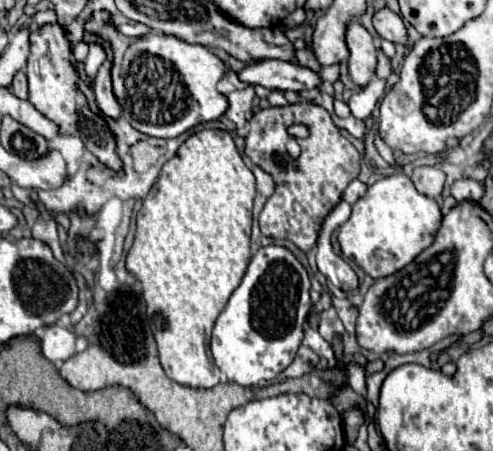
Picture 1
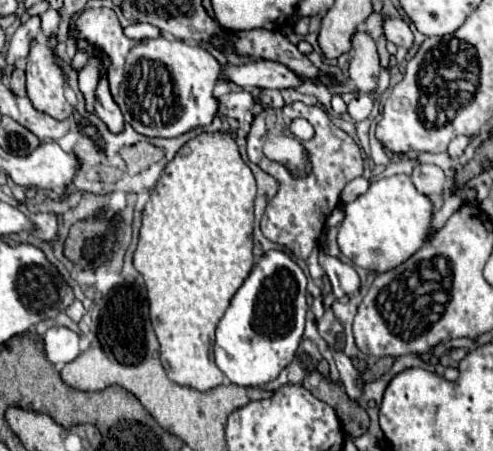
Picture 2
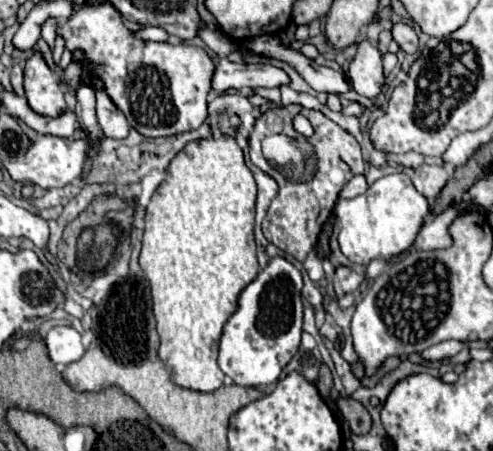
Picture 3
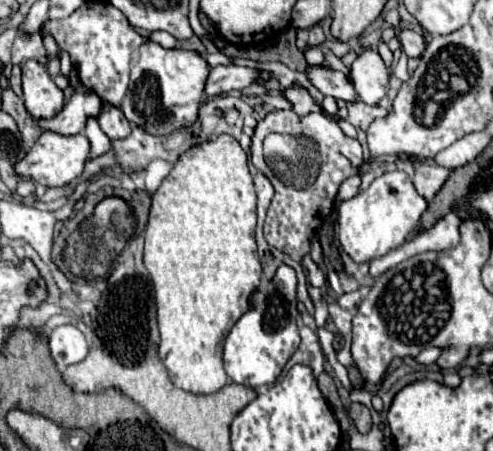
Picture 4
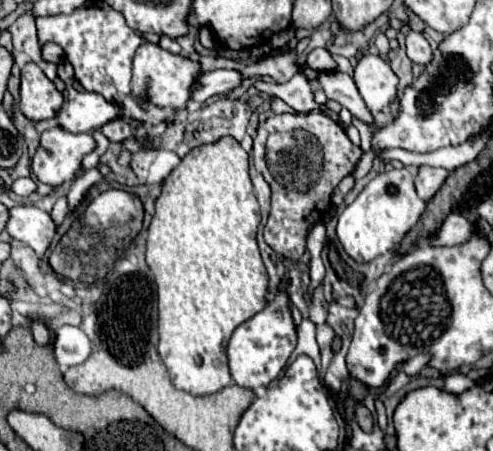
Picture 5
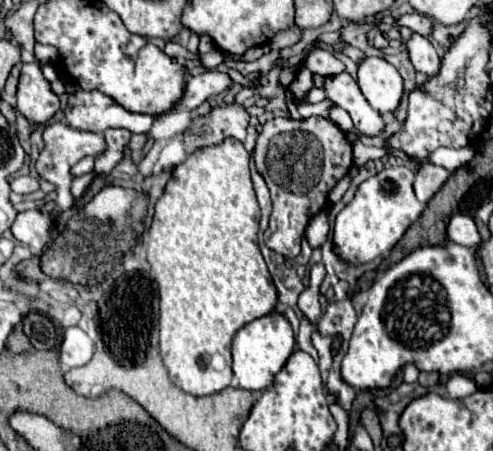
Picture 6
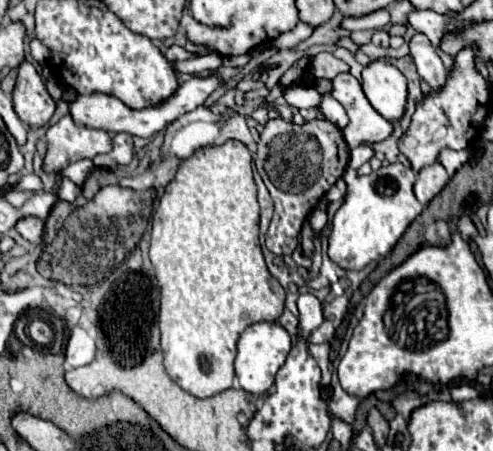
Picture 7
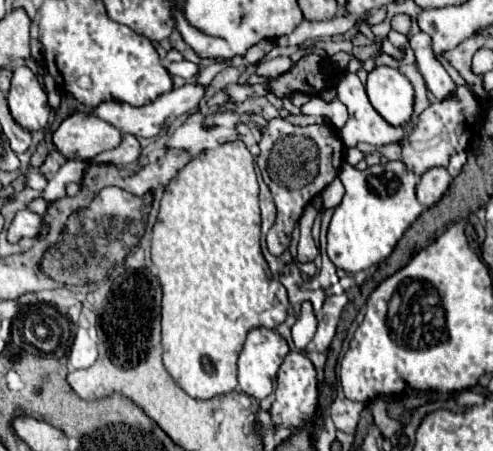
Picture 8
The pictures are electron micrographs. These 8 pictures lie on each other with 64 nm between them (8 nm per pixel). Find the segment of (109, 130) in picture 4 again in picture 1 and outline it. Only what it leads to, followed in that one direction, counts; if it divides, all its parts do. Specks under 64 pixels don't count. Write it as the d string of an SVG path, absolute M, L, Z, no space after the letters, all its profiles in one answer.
M104 60L104 64L100 66L96 78L94 78L94 94L96 94L96 102L100 106L100 110L106 116L120 116L120 104L112 92L112 78L110 78L110 70L112 70L112 62Z

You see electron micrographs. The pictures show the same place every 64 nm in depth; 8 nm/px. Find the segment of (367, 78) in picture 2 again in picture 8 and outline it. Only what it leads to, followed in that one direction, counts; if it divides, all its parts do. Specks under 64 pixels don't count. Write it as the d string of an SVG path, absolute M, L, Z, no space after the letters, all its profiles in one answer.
M376 66L368 72L366 92L374 110L392 126L404 126L410 120L414 88L400 70Z

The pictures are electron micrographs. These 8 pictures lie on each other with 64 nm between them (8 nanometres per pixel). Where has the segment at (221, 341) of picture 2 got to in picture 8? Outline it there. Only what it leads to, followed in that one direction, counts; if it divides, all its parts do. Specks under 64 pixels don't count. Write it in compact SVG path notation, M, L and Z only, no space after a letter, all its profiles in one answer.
M268 328L248 332L244 348L238 356L238 386L244 394L256 400L272 392L276 372L288 354L288 342Z

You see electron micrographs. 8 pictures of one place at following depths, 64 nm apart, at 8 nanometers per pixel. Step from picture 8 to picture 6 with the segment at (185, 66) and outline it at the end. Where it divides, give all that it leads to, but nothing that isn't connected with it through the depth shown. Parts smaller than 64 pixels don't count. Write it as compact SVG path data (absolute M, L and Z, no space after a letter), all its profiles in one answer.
M214 48L214 50L210 50L208 54L204 54L200 60L202 60L202 64L204 64L206 68L216 68L224 58L222 58L222 52Z

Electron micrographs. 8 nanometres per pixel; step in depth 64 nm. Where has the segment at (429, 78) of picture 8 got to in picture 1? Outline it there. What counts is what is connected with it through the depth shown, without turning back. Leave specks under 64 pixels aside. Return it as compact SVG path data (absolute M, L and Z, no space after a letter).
M390 8L376 10L372 22L374 22L374 28L376 28L378 36L382 36L382 38L386 38L390 42L402 42L402 44L406 44L406 28L404 28L404 22Z

